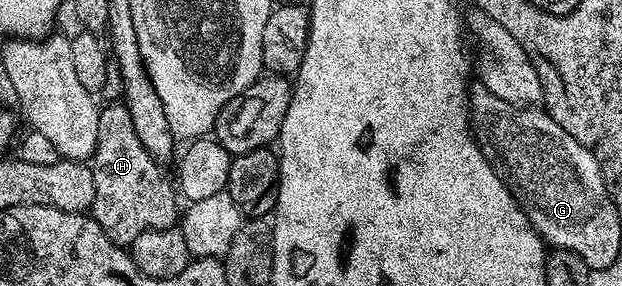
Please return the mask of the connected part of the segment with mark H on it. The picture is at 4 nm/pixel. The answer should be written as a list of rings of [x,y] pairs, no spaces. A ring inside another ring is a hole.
[[[122,103],[103,106],[98,115],[98,143],[96,151],[90,158],[90,168],[94,175],[94,197],[90,216],[106,231],[110,240],[115,241],[121,247],[131,246],[138,235],[147,229],[171,229],[177,224],[176,201],[178,193],[174,188],[171,176],[164,174],[165,166],[156,161],[142,147],[142,139],[138,139],[138,131],[134,131],[134,123],[130,120],[130,111]]]

